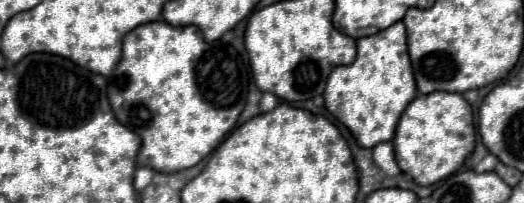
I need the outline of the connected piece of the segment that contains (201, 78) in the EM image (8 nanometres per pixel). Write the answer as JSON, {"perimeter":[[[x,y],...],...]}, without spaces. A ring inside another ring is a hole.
{"perimeter":[[[156,20],[136,26],[124,36],[122,58],[108,78],[108,100],[116,118],[142,138],[138,164],[158,172],[180,172],[204,160],[234,128],[246,104],[248,80],[250,68],[246,56],[238,50],[230,52],[220,42],[204,42],[196,26],[174,28],[164,20]]]}

